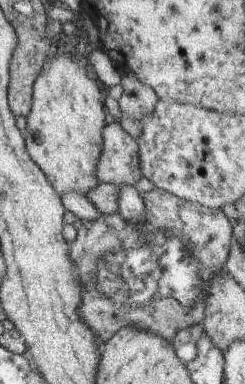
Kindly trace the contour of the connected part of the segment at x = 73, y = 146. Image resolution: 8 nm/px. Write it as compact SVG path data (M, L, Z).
M80 51L70 55L50 58L34 84L33 110L27 116L24 136L30 157L43 171L49 184L60 196L74 192L87 196L100 182L96 166L102 151L102 130L105 126L105 110L101 103L101 85L92 75Z

